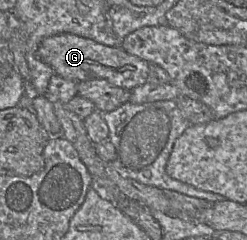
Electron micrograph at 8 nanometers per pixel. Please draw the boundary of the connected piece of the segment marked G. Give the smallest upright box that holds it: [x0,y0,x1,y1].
[37,33,149,91]

